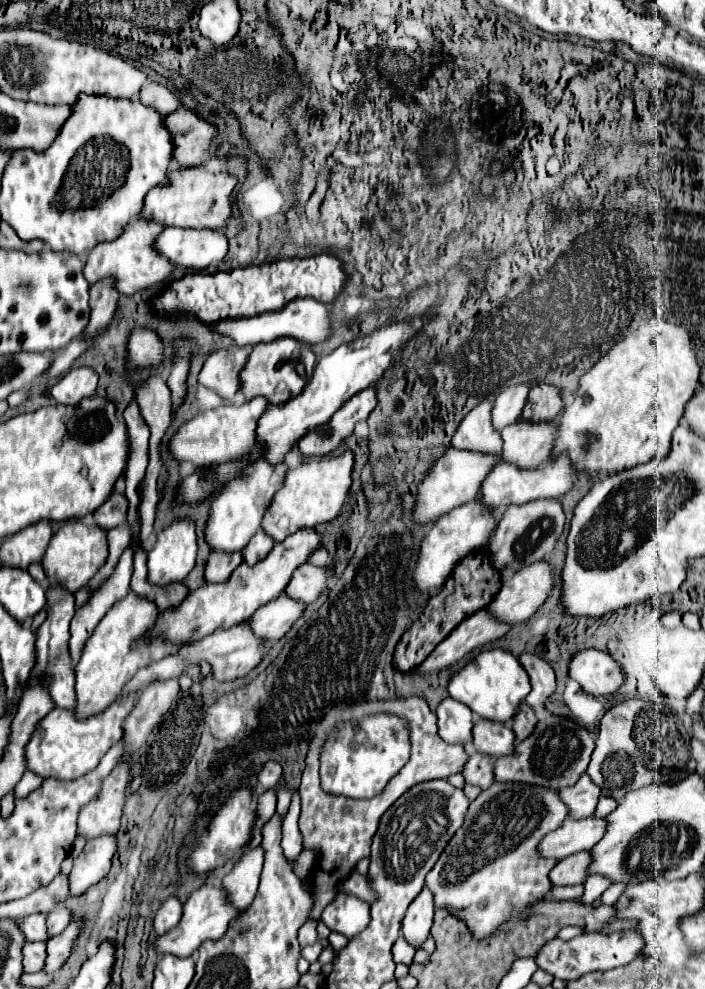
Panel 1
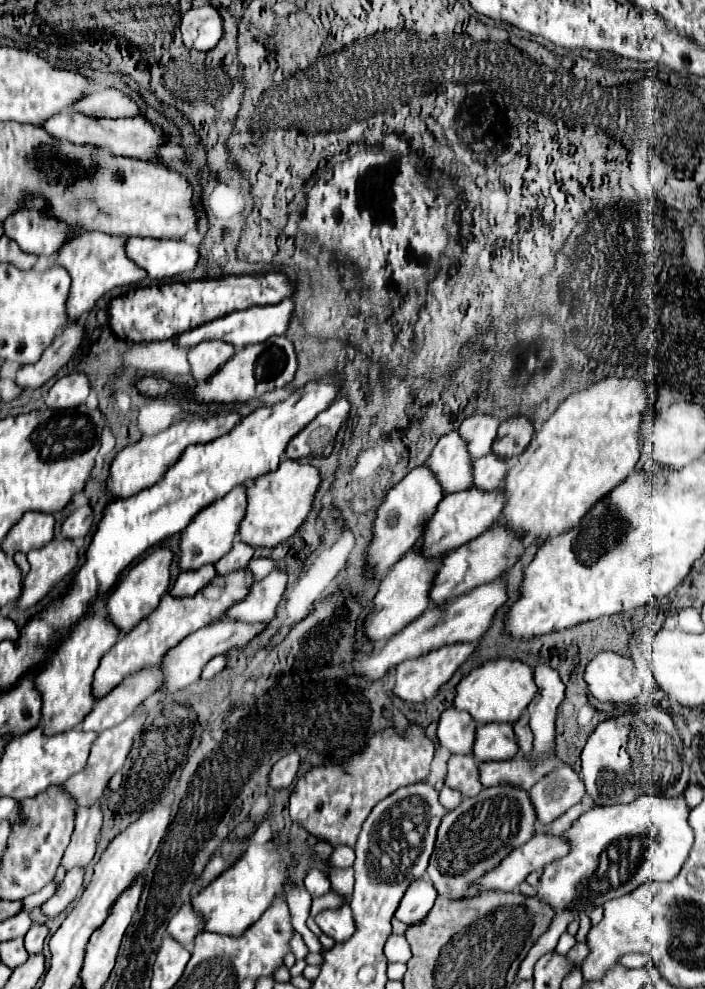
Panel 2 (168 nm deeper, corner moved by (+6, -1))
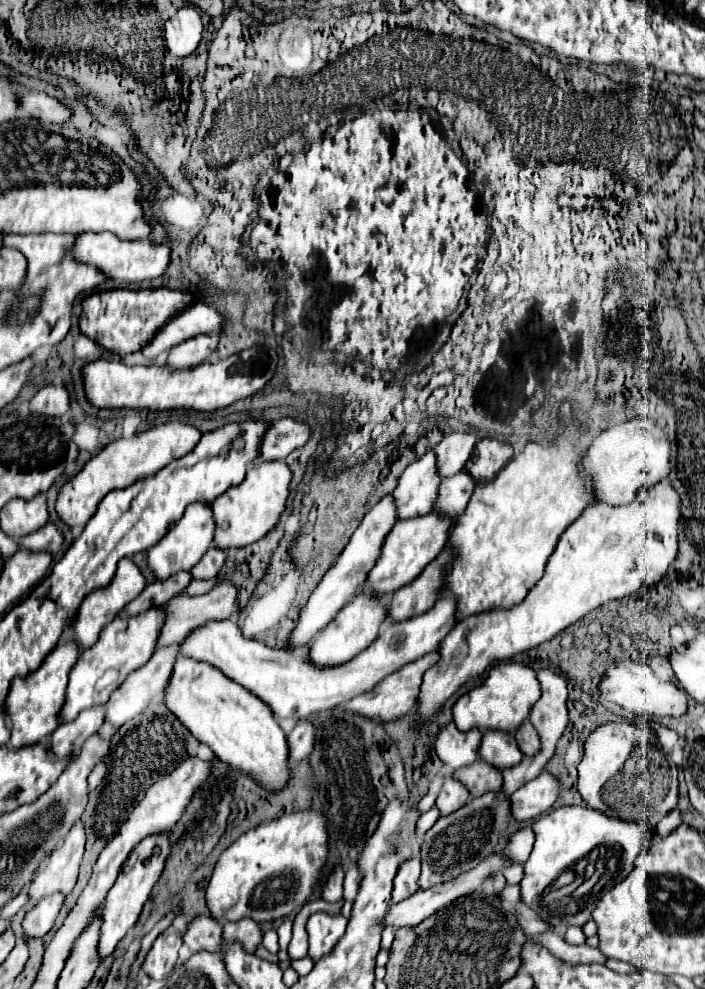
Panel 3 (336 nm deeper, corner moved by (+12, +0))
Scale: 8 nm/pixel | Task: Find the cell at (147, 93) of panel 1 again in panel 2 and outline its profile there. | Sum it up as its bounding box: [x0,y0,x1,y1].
[74,89,138,117]

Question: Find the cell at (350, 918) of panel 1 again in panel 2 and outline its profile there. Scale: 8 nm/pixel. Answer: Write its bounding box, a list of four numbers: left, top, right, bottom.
[316,905,354,943]

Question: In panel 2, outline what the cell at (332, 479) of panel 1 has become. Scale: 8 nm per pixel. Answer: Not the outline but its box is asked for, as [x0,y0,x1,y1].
[240,459,320,547]

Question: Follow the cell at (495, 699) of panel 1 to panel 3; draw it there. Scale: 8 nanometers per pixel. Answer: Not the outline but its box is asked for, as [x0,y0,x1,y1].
[454,662,540,732]

